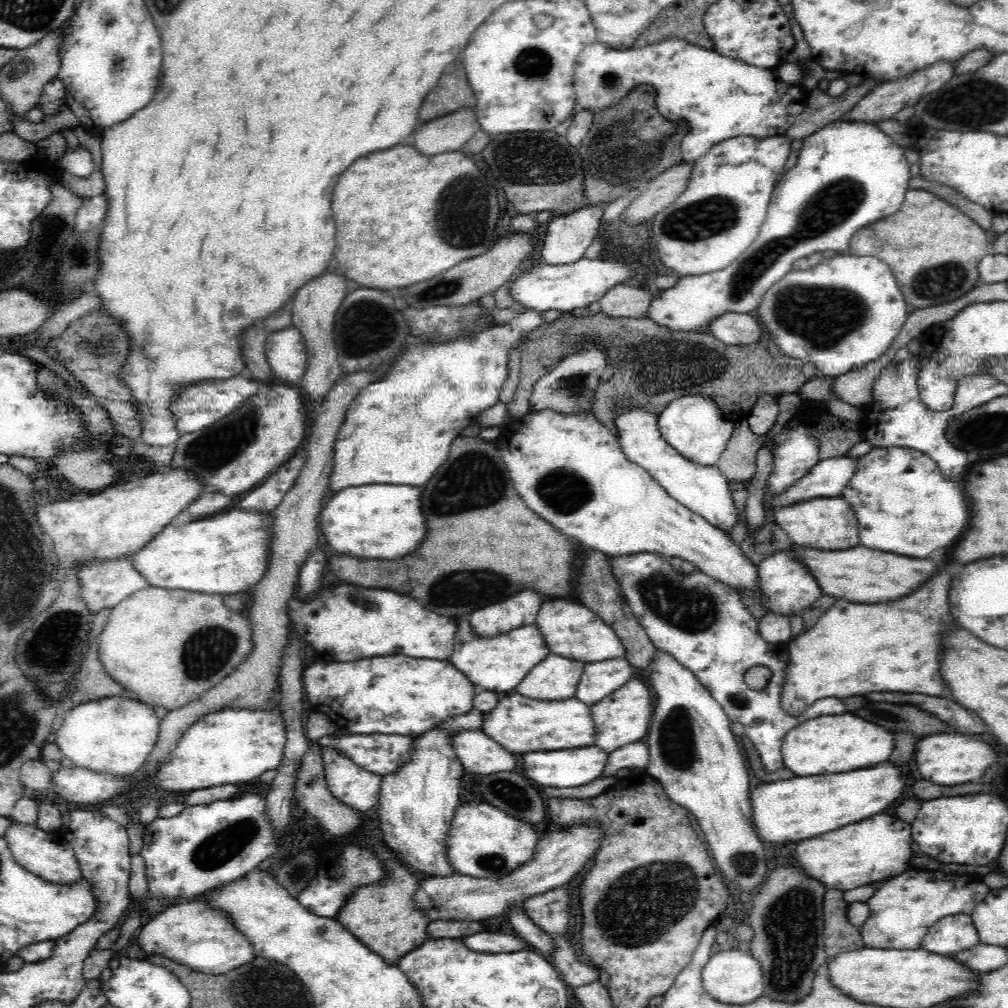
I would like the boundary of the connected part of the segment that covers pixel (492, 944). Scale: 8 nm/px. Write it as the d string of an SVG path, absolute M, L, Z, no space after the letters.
M478 932L474 936L460 938L460 940L472 950L486 950L486 954L514 954L522 950L532 950L532 948L524 948L528 942L518 934Z

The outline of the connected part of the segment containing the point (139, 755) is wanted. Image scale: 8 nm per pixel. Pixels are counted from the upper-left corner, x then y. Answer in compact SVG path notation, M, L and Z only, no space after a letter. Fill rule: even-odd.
M104 698L96 702L86 702L86 706L76 706L64 720L62 728L56 734L56 744L64 758L72 760L74 766L78 768L88 768L92 772L106 772L110 776L132 776L136 774L142 766L146 766L152 750L158 744L160 736L160 718L156 712L150 708L150 704L140 704L132 702L126 698Z

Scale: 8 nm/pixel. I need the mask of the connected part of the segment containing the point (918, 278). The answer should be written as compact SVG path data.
M908 190L906 202L898 214L874 222L854 234L850 240L850 254L858 258L876 256L886 262L906 298L906 304L926 308L952 302L982 282L976 268L978 262L990 254L988 246L986 230L974 224L968 216L930 192Z

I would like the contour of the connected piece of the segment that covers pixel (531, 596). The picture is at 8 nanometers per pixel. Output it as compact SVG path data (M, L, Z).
M522 590L516 596L508 596L508 600L498 602L494 606L486 606L484 610L476 610L470 614L470 622L474 622L474 630L478 636L498 636L510 630L532 626L542 600L532 590Z

